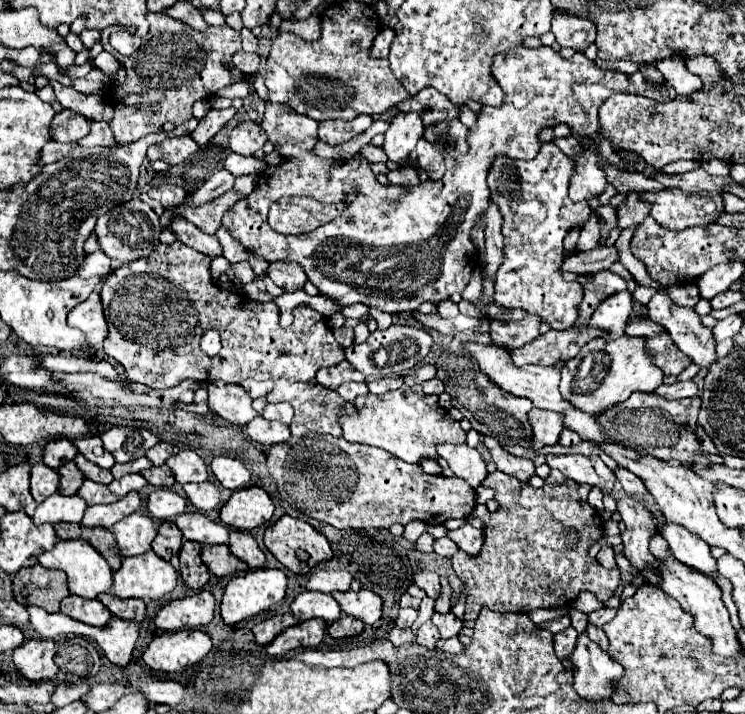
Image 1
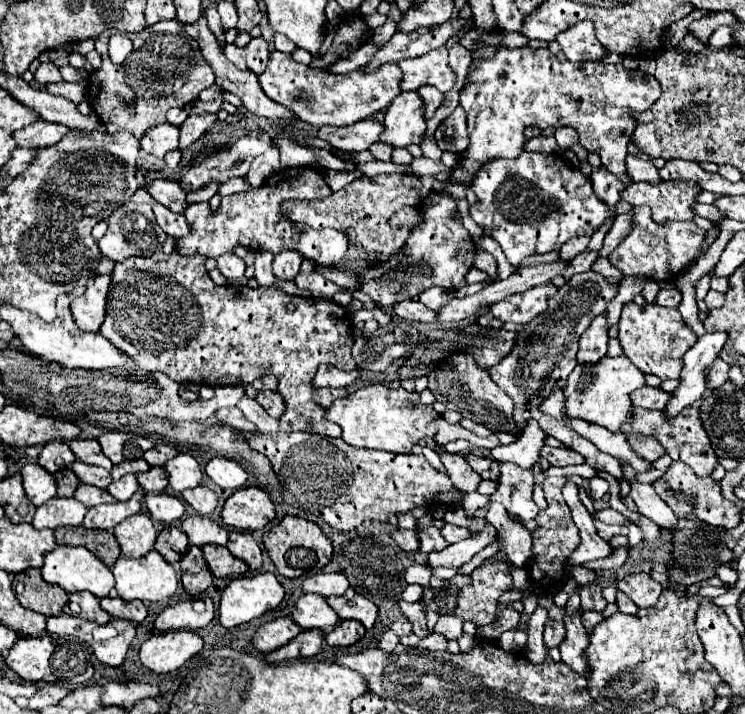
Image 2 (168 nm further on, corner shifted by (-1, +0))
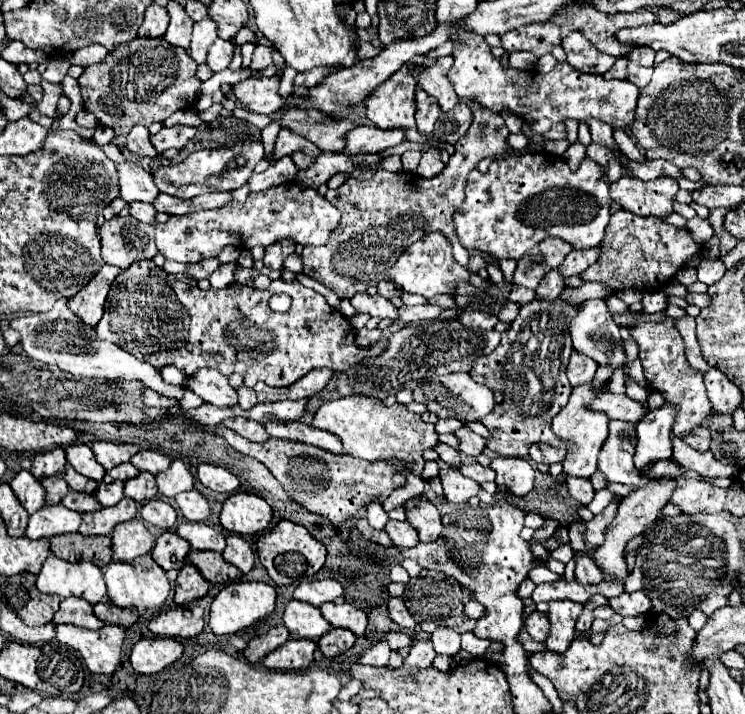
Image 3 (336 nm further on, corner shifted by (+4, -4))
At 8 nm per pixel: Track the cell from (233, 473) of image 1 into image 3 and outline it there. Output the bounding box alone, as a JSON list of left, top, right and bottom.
[198,464,240,494]

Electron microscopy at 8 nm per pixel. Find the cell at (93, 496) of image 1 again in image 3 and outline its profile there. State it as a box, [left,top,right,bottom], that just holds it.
[62,490,102,514]

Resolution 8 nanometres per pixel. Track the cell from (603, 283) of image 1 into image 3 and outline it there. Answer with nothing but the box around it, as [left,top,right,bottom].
[470,298,582,458]

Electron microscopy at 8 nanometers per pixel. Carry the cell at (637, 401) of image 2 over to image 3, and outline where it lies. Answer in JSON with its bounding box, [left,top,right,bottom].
[590,392,648,424]

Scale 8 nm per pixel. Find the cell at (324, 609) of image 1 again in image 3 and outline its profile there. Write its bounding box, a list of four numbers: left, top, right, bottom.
[284,600,332,642]

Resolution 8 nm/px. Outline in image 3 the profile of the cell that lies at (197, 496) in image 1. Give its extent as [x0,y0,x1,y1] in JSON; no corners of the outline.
[174,490,210,522]

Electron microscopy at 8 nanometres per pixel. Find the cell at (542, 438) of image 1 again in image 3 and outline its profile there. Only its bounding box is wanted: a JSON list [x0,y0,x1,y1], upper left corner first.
[490,456,534,496]

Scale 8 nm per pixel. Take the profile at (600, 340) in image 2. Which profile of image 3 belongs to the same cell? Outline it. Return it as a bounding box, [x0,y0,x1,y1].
[566,352,598,386]

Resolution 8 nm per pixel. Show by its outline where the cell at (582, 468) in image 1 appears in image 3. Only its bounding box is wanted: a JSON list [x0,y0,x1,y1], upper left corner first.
[530,444,568,464]

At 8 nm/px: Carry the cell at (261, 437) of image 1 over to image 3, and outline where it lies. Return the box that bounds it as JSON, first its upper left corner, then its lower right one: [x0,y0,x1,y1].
[186,368,238,408]

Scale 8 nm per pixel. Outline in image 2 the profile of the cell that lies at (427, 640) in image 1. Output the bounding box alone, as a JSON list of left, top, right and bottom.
[399,600,427,638]

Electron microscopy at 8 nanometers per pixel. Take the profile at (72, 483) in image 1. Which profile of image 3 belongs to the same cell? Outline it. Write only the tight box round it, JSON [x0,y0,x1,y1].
[42,474,70,504]

